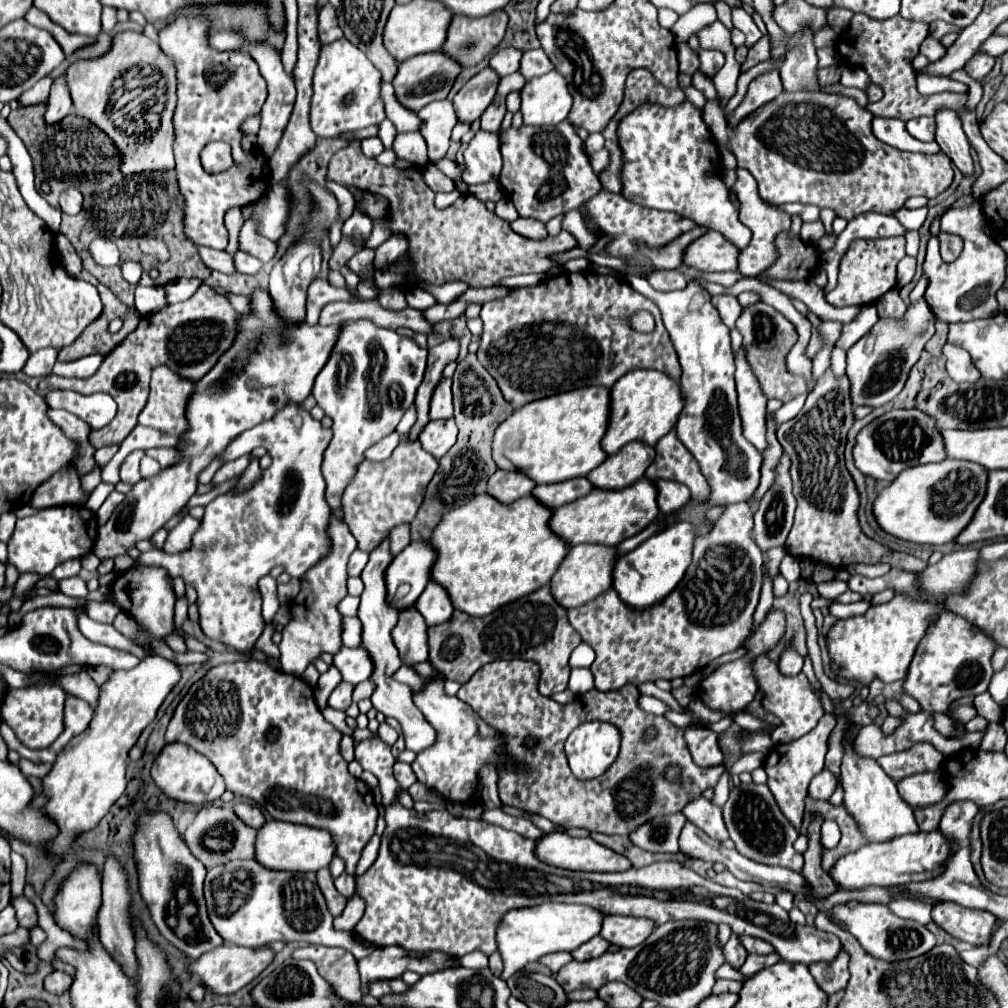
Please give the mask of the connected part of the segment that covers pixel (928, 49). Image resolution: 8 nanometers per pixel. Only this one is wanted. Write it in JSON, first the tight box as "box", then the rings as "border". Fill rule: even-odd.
{"box":[921,36,945,62],"border":[[[929,36],[929,38],[921,44],[921,54],[925,54],[925,56],[929,58],[929,62],[933,62],[933,60],[939,60],[939,56],[945,54],[945,48],[943,48],[943,44],[941,44],[939,40],[935,40],[935,38]]]}

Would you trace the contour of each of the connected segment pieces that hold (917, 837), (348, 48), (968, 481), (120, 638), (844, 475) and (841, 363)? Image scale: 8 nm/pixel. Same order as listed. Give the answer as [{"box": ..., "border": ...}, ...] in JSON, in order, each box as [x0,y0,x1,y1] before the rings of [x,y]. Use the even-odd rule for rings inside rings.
[{"box":[829,832,951,890],"border":[[[917,832],[917,834],[905,834],[901,838],[893,838],[883,844],[867,844],[859,848],[857,852],[845,854],[835,862],[835,866],[829,870],[829,876],[839,888],[845,890],[857,890],[871,884],[877,886],[901,886],[907,882],[923,882],[939,872],[943,872],[947,854],[951,846],[947,846],[947,838],[937,832]]]},{"box":[311,38,385,138],"border":[[[339,38],[331,44],[323,44],[313,78],[311,100],[311,128],[321,138],[335,138],[345,130],[359,130],[385,120],[383,102],[379,98],[381,74],[367,60],[367,56],[353,46],[347,38]],[[351,94],[351,102],[343,102]]]},{"box":[873,460,987,546],"border":[[[943,460],[937,464],[911,466],[899,474],[889,486],[881,488],[873,514],[877,524],[887,534],[927,546],[941,546],[953,542],[957,534],[971,522],[979,502],[985,496],[987,470],[973,462]]]},{"box":[77,606,145,659],"border":[[[79,606],[79,612],[77,612],[77,624],[79,624],[81,634],[87,636],[93,642],[99,642],[99,644],[107,644],[111,648],[121,648],[121,650],[133,652],[140,659],[143,659],[143,656],[145,656],[145,650],[141,650],[137,644],[133,644],[123,634],[119,634],[111,624],[99,624],[99,622],[91,620],[87,616],[87,612],[81,610],[81,606]]]},{"box":[777,370,927,572],"border":[[[827,370],[825,376],[815,384],[809,392],[809,398],[803,410],[789,422],[777,428],[777,440],[783,450],[791,456],[791,478],[793,478],[793,494],[797,498],[795,524],[787,538],[787,552],[793,556],[813,556],[817,562],[829,564],[837,570],[847,568],[849,564],[879,564],[887,562],[893,568],[921,572],[927,568],[927,562],[903,554],[893,552],[887,546],[877,544],[867,538],[857,520],[859,494],[855,490],[855,482],[845,468],[843,450],[847,430],[853,424],[853,406],[849,400],[849,382],[847,378],[835,380]]]},{"box":[831,348,845,378],"border":[[[837,348],[833,354],[831,354],[831,372],[835,374],[835,378],[841,378],[845,376],[845,350]]]}]

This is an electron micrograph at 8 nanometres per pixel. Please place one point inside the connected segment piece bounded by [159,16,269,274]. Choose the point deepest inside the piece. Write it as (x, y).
(217, 91)

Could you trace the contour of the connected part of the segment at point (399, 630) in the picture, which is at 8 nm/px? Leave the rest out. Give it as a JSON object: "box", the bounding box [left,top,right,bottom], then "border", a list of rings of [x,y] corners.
{"box":[393,608,429,666],"border":[[[415,608],[399,612],[399,622],[393,628],[393,642],[405,666],[415,666],[429,660],[427,626]]]}

